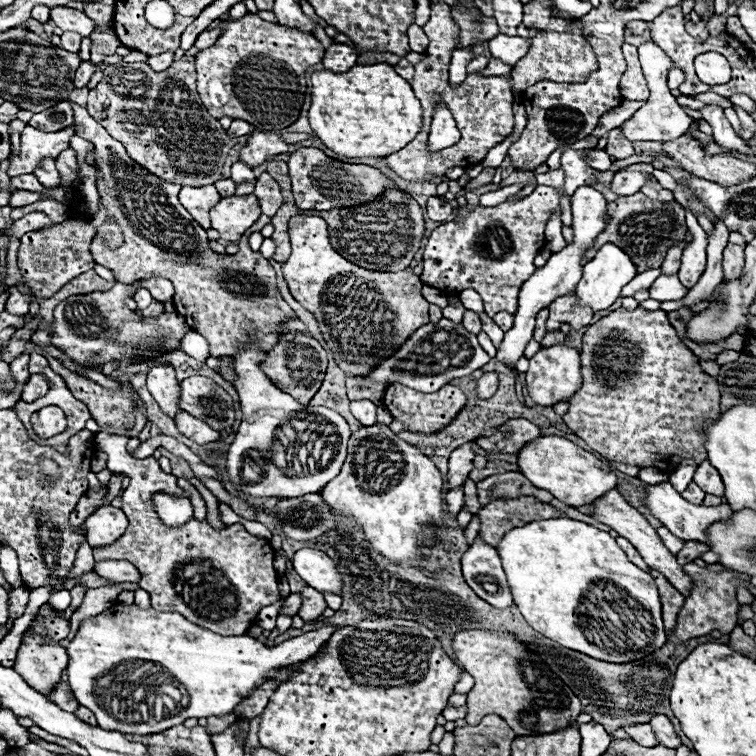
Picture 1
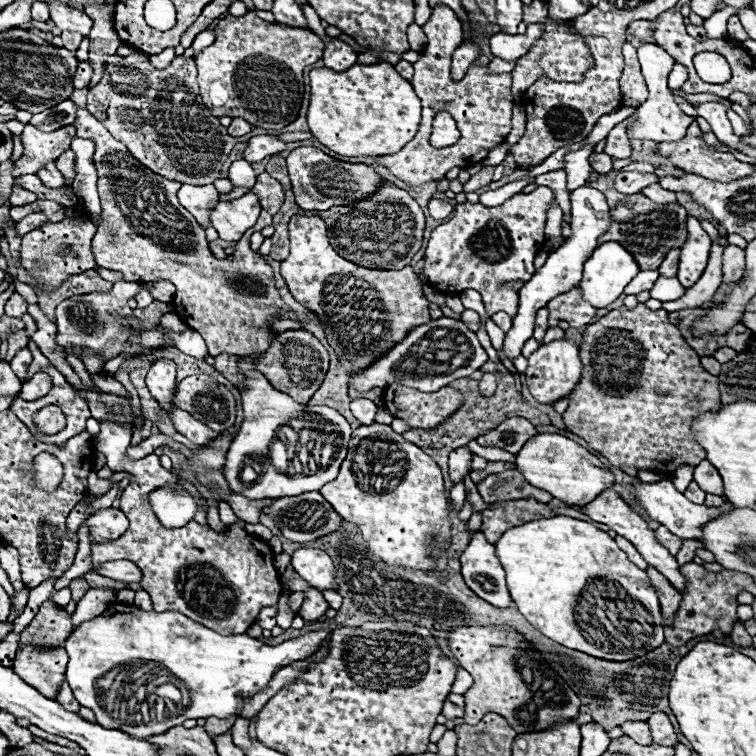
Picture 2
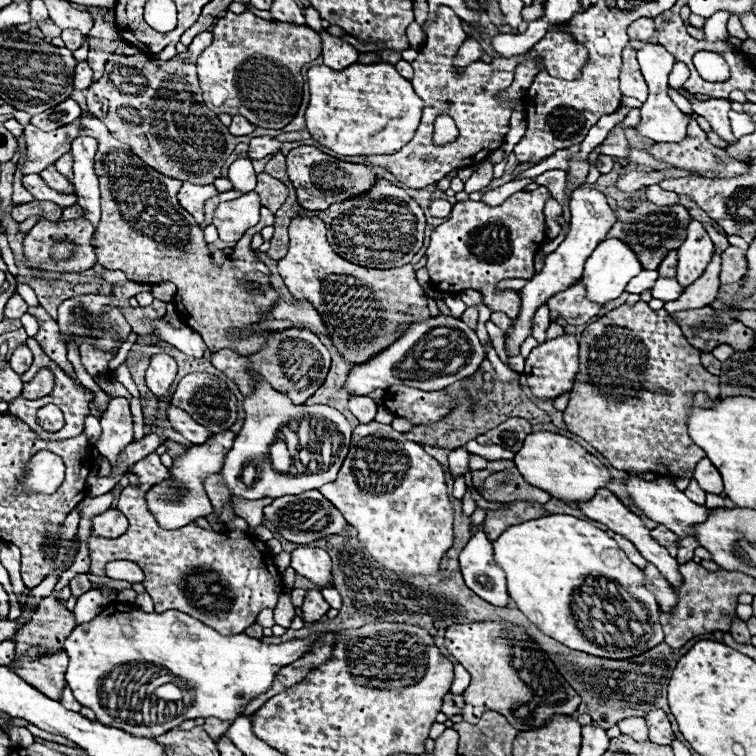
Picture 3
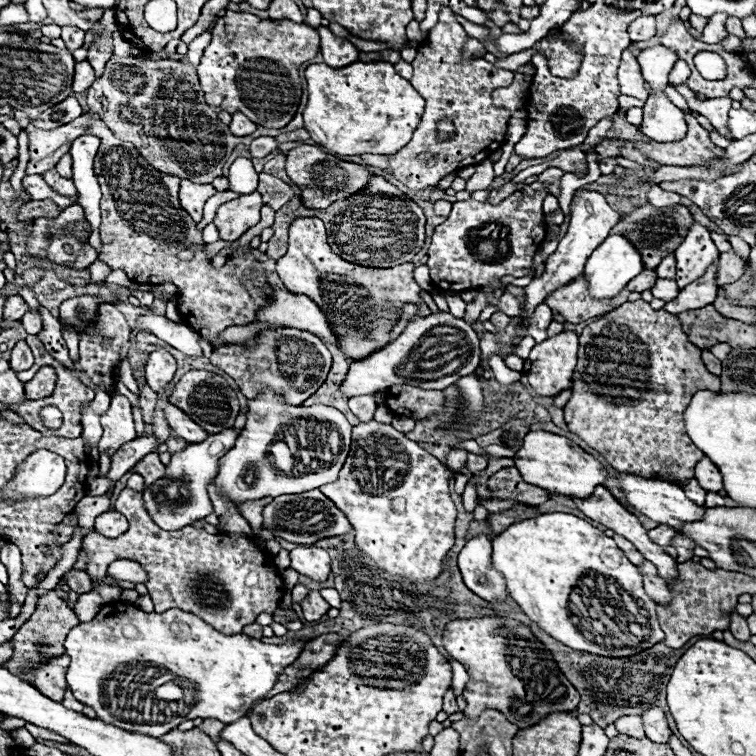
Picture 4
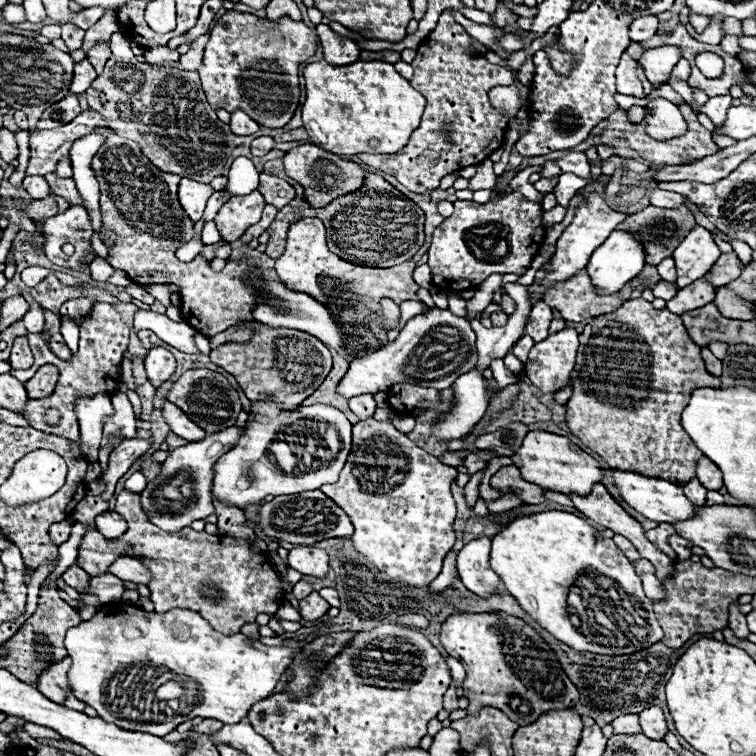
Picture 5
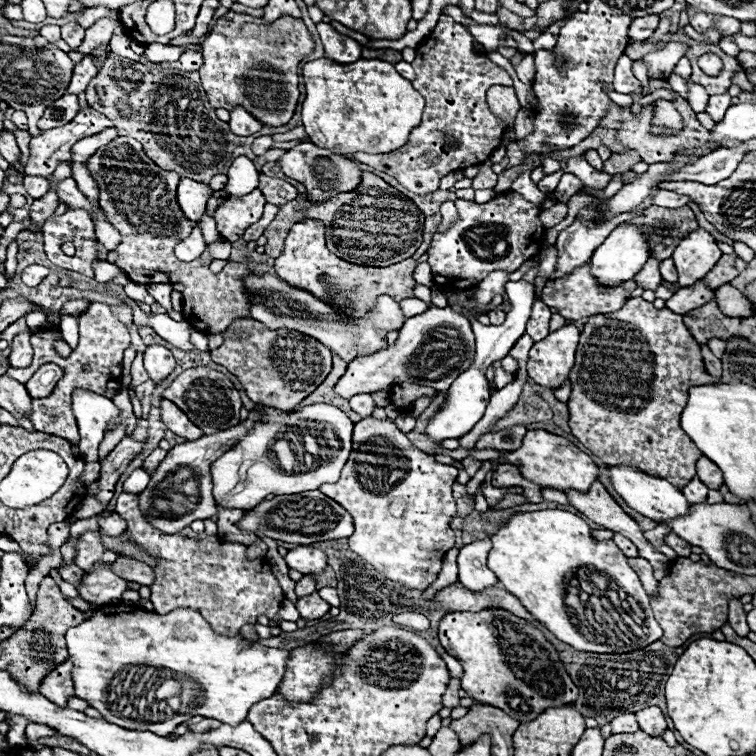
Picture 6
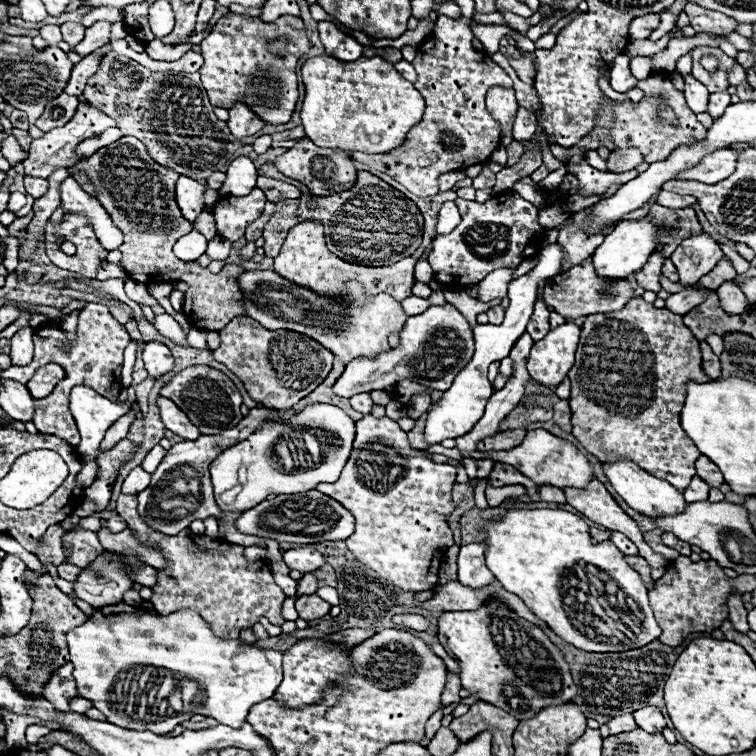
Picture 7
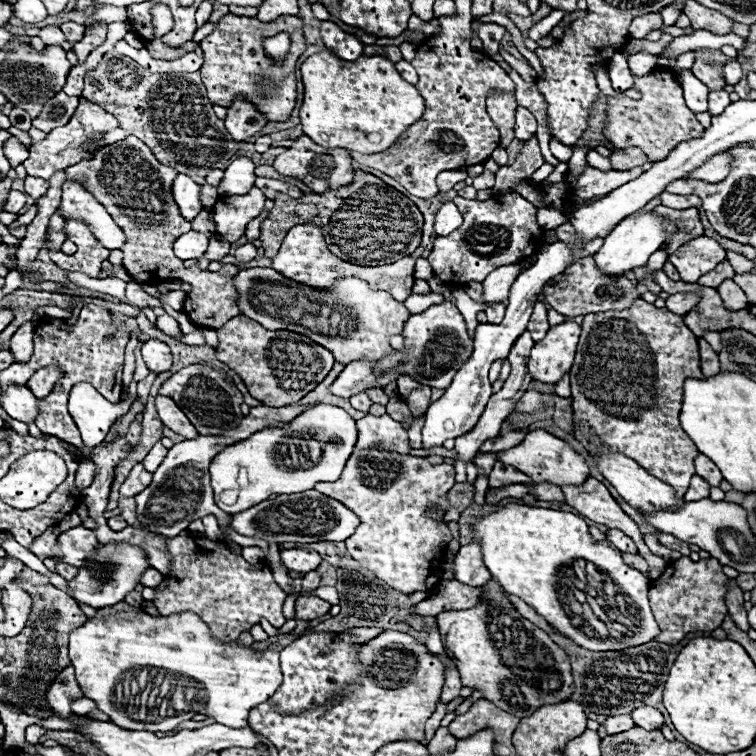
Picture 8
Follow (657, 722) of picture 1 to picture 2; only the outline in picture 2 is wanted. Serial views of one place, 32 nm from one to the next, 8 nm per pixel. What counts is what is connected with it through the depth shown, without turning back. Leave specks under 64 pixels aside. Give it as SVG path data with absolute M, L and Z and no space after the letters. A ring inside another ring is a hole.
M654 712L650 714L648 718L648 724L650 724L650 734L652 734L652 740L656 744L662 744L662 746L674 746L678 740L676 740L676 734L672 730L672 724L668 720L668 716L664 712Z

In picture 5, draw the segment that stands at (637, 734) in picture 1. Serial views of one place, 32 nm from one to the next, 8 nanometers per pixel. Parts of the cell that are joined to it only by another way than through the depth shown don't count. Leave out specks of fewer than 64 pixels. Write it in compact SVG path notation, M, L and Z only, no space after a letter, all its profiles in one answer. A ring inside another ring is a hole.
M622 714L622 716L618 716L618 720L612 722L612 728L614 728L614 734L616 732L618 734L638 734L638 732L642 732L636 714Z

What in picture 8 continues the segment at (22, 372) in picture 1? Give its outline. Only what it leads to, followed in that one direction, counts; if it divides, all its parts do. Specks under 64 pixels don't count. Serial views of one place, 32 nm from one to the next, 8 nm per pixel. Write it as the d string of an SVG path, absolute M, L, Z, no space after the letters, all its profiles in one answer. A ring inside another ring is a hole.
M24 322L12 336L10 340L10 350L14 352L16 362L24 362L26 358L32 356L32 332L34 332L34 324L32 322Z

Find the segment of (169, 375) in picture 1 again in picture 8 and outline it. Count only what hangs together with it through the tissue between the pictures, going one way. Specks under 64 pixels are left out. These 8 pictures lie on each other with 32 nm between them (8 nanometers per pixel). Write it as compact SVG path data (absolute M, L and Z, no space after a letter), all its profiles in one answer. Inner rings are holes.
M150 338L150 340L144 342L144 346L142 346L142 358L144 358L146 366L148 366L152 372L156 372L156 374L166 372L166 370L170 370L170 366L172 366L170 348L168 348L164 342L156 340L156 338Z

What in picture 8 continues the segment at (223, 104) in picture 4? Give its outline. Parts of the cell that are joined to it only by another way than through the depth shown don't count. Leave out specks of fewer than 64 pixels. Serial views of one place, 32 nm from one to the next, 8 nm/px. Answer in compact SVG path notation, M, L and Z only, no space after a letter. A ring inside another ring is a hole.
M226 14L218 20L216 30L200 42L200 48L204 52L204 64L200 68L202 82L208 90L208 98L212 104L228 108L234 96L242 96L256 104L256 108L270 122L284 122L290 116L296 102L294 68L298 56L306 50L302 20L298 16L280 16L274 22L260 22L258 18ZM284 30L290 32L294 40L294 56L288 56L284 64L278 64L264 54L262 40Z

